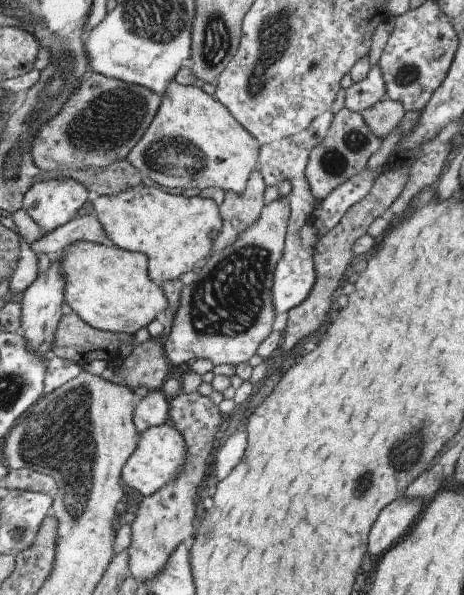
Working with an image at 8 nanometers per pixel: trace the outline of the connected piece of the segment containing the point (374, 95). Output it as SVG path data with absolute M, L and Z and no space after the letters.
M373 65L367 79L353 82L345 91L345 105L353 113L363 113L365 109L377 105L386 98L386 83L378 65Z

